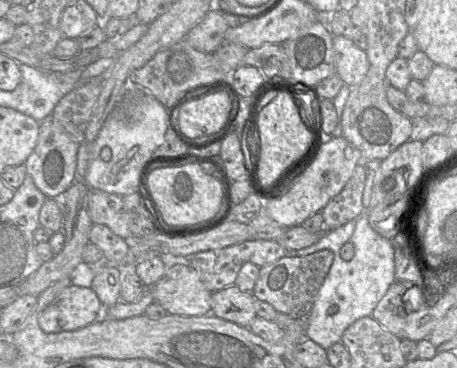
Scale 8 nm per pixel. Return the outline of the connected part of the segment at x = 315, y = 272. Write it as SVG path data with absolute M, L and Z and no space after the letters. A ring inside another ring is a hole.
M321 250L303 257L282 257L260 268L252 294L256 300L272 305L277 312L287 314L294 319L304 319L306 336L306 317L316 300L333 259L334 254L330 250Z

